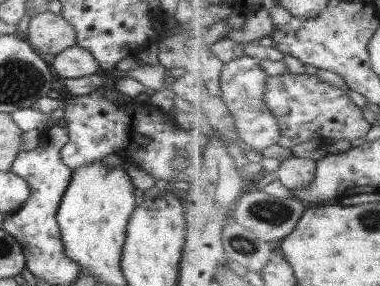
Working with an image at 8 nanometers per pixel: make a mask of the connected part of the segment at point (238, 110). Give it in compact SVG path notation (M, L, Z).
M243 55L230 63L222 64L222 68L222 97L228 109L232 112L243 145L253 148L261 154L264 149L278 144L282 137L279 119L267 106L265 100L270 75L259 65L259 58L251 55Z

